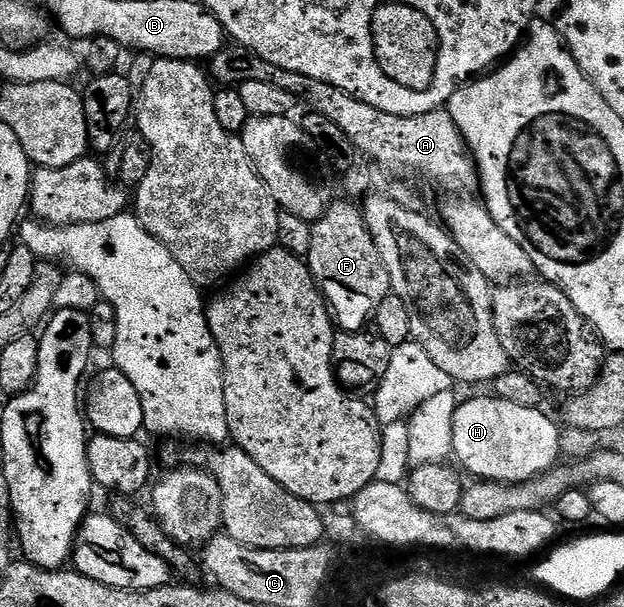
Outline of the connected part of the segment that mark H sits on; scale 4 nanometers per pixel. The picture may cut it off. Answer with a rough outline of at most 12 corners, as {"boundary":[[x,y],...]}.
{"boundary":[[462,399],[453,456],[477,480],[522,484],[558,463],[540,407]]}

